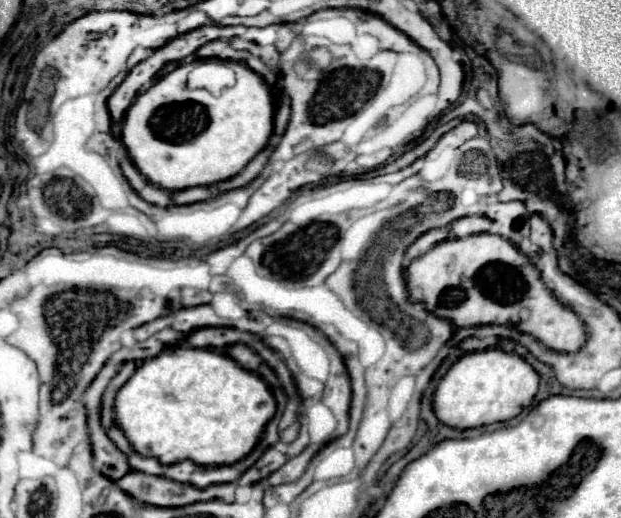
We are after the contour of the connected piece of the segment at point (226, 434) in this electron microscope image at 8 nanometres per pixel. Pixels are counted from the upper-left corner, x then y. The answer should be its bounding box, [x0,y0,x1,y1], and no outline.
[115,347,277,465]

